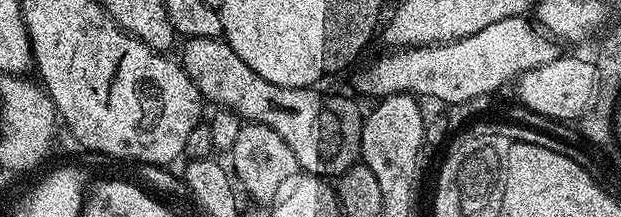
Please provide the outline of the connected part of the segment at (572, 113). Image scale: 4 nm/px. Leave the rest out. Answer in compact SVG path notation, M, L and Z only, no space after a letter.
M579 55L557 56L549 63L519 76L516 86L521 104L547 120L566 123L582 117L589 108L596 93L597 71L594 65L583 62Z

